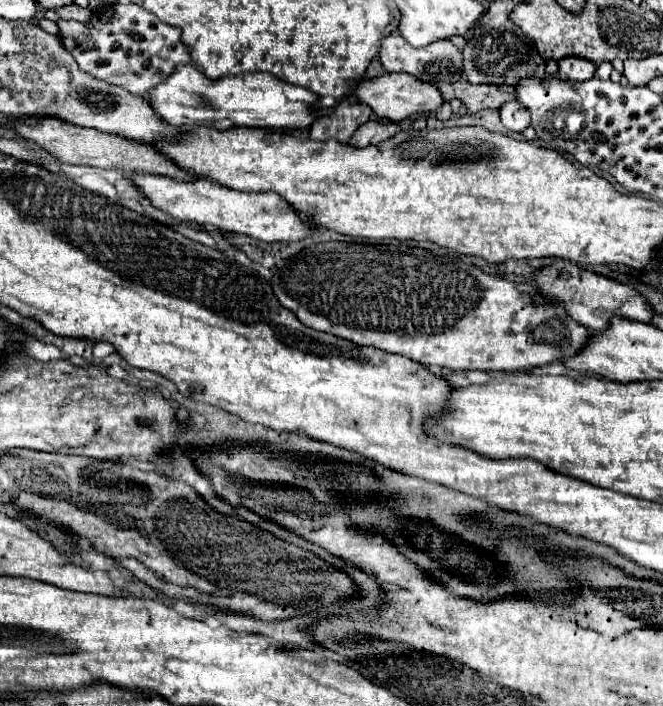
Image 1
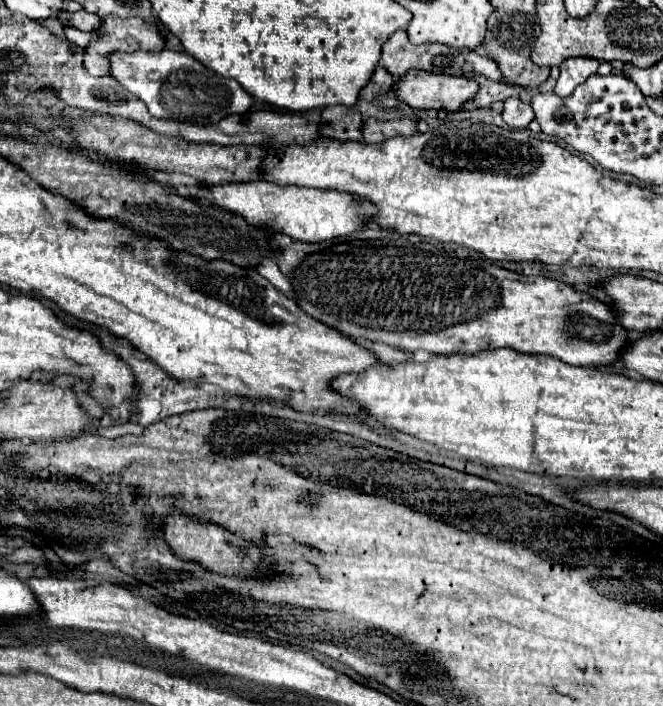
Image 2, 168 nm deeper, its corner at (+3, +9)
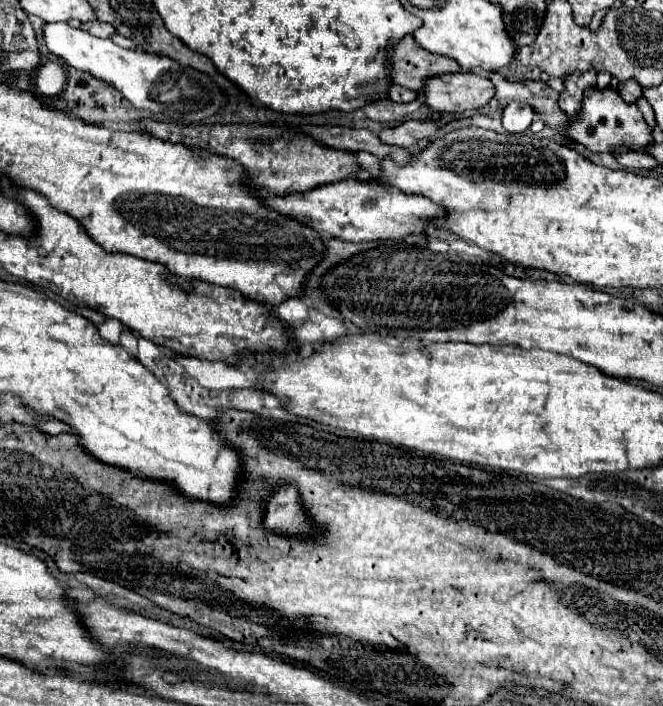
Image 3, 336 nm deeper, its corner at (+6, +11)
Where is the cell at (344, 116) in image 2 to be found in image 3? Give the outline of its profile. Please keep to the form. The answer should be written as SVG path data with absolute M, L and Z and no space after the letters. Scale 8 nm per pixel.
M351 152L351 154L355 154L357 162L369 176L379 176L379 160L373 154L369 152Z

